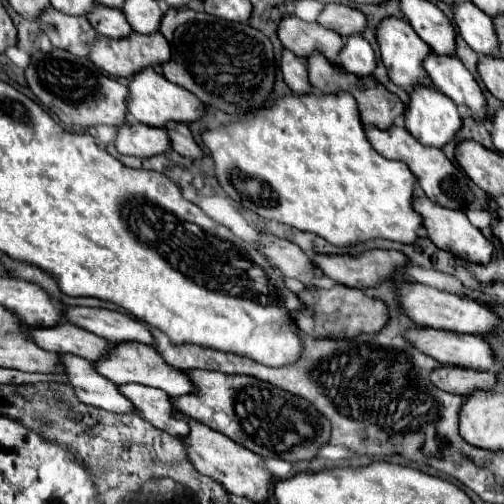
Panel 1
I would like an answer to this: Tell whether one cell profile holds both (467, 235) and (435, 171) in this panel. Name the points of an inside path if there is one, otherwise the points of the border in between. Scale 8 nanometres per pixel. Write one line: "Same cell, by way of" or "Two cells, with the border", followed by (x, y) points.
Two cells, with the border (419, 190), (422, 191), (431, 201), (434, 201), (435, 203), (442, 205), (443, 207), (448, 207), (449, 209), (456, 209), (465, 212)

